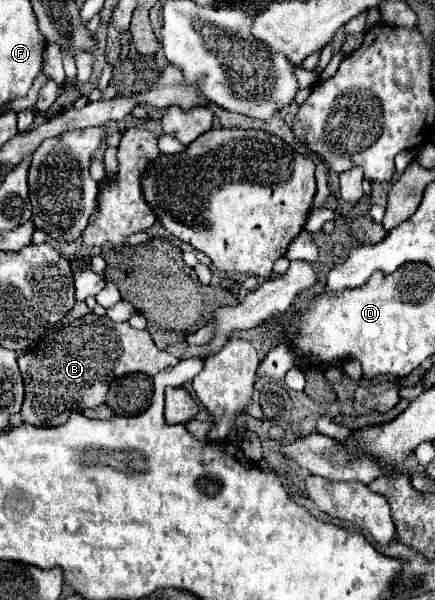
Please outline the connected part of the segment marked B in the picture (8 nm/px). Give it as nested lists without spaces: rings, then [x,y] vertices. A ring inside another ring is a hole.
[[[88,313],[70,325],[50,329],[44,337],[30,345],[26,355],[18,357],[26,389],[20,411],[22,421],[38,427],[62,425],[68,421],[70,413],[102,405],[114,377],[128,373],[146,373],[154,377],[162,369],[176,363],[178,359],[174,355],[160,351],[152,343],[146,329],[138,331],[128,323],[114,323],[108,315],[98,317]]]

